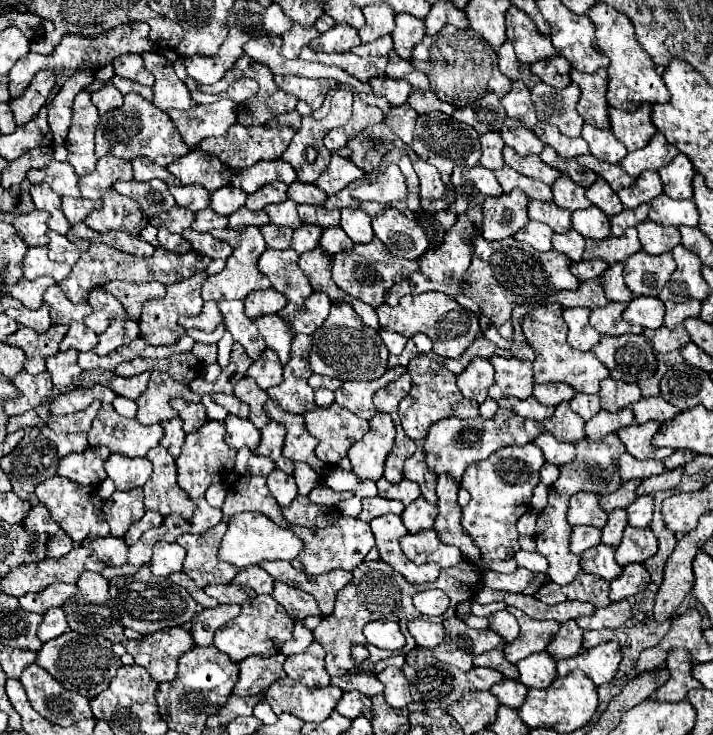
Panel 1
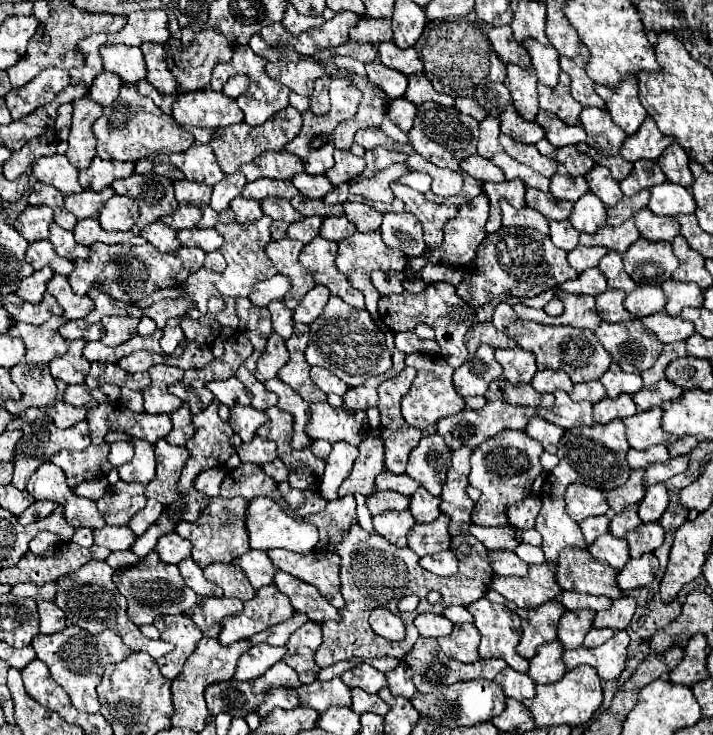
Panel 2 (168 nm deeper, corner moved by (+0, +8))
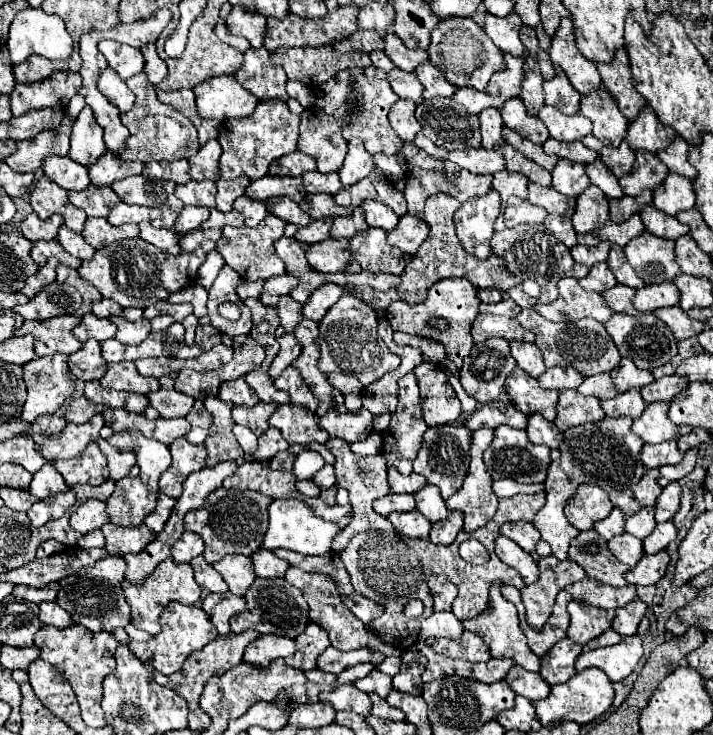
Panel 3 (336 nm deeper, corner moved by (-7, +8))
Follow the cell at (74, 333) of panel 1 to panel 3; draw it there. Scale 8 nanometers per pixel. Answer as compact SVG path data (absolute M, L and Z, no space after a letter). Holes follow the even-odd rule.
M92 312L84 314L80 324L74 328L74 336L80 342L86 342L90 338L104 342L108 338L114 338L114 334L116 334L116 326L108 318L96 318Z

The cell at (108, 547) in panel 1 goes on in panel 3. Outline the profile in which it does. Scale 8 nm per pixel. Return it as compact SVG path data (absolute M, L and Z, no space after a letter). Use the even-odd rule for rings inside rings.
M110 522L102 526L102 532L106 538L106 550L112 556L122 556L126 552L138 554L148 542L154 540L154 532L148 530L146 526L124 528L124 526L116 526Z

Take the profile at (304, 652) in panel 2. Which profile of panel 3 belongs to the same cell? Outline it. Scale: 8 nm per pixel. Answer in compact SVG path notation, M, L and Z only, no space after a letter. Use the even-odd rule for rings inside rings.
M310 622L304 630L304 634L300 634L296 638L296 654L286 658L286 664L290 664L292 668L298 670L314 670L316 668L316 658L330 646L328 634L326 630L322 630L322 626Z

